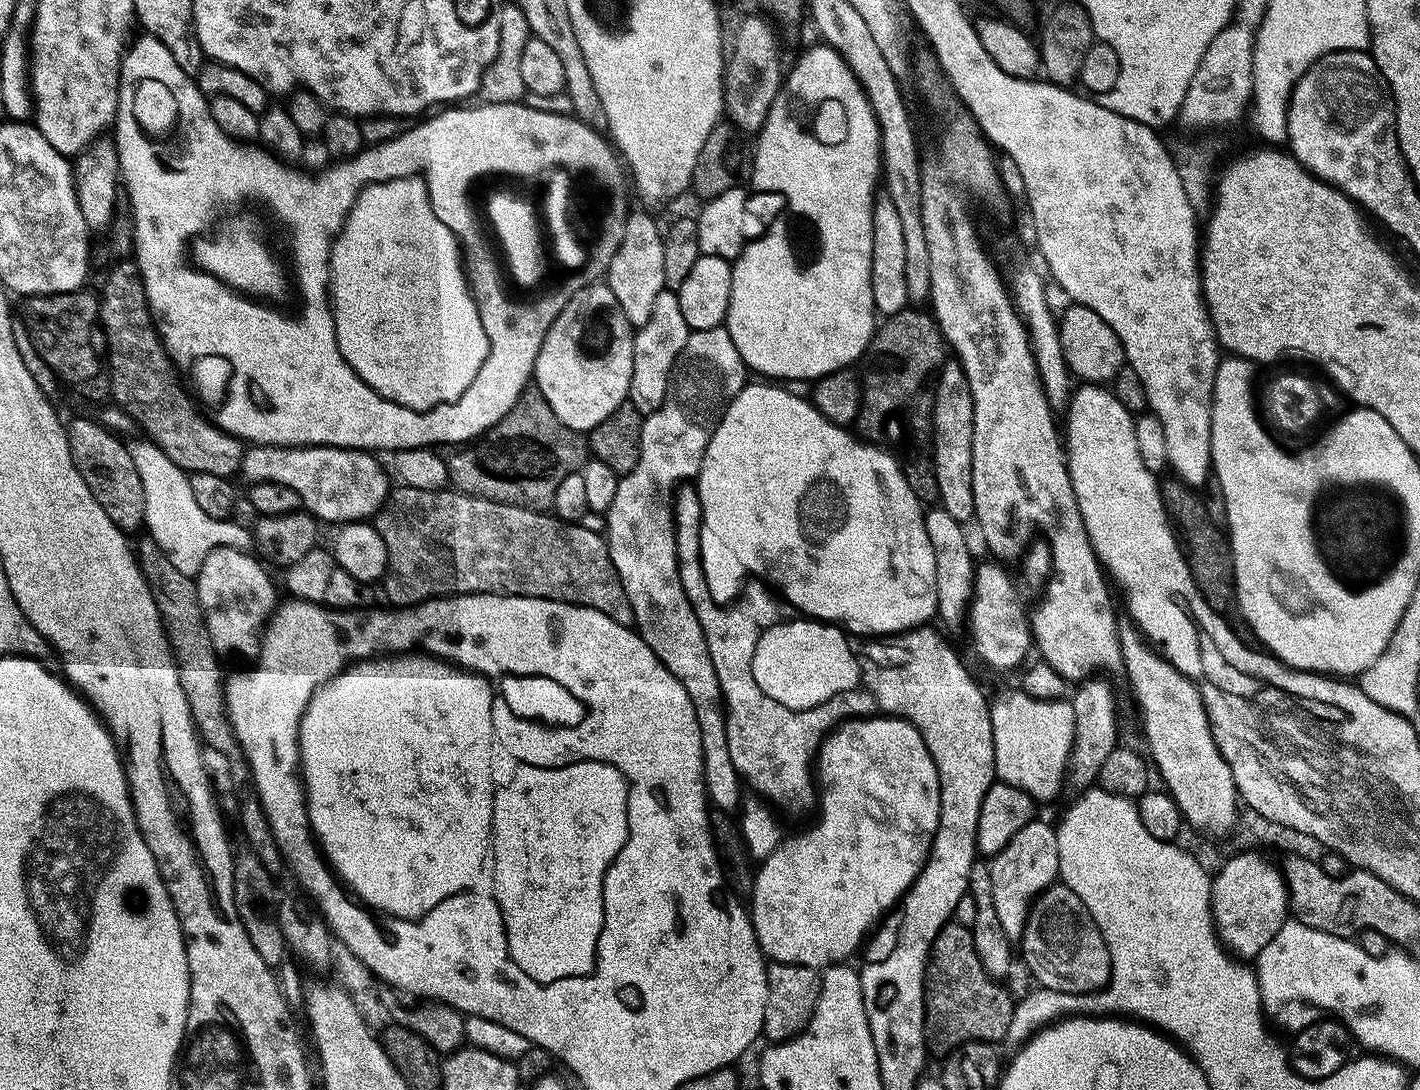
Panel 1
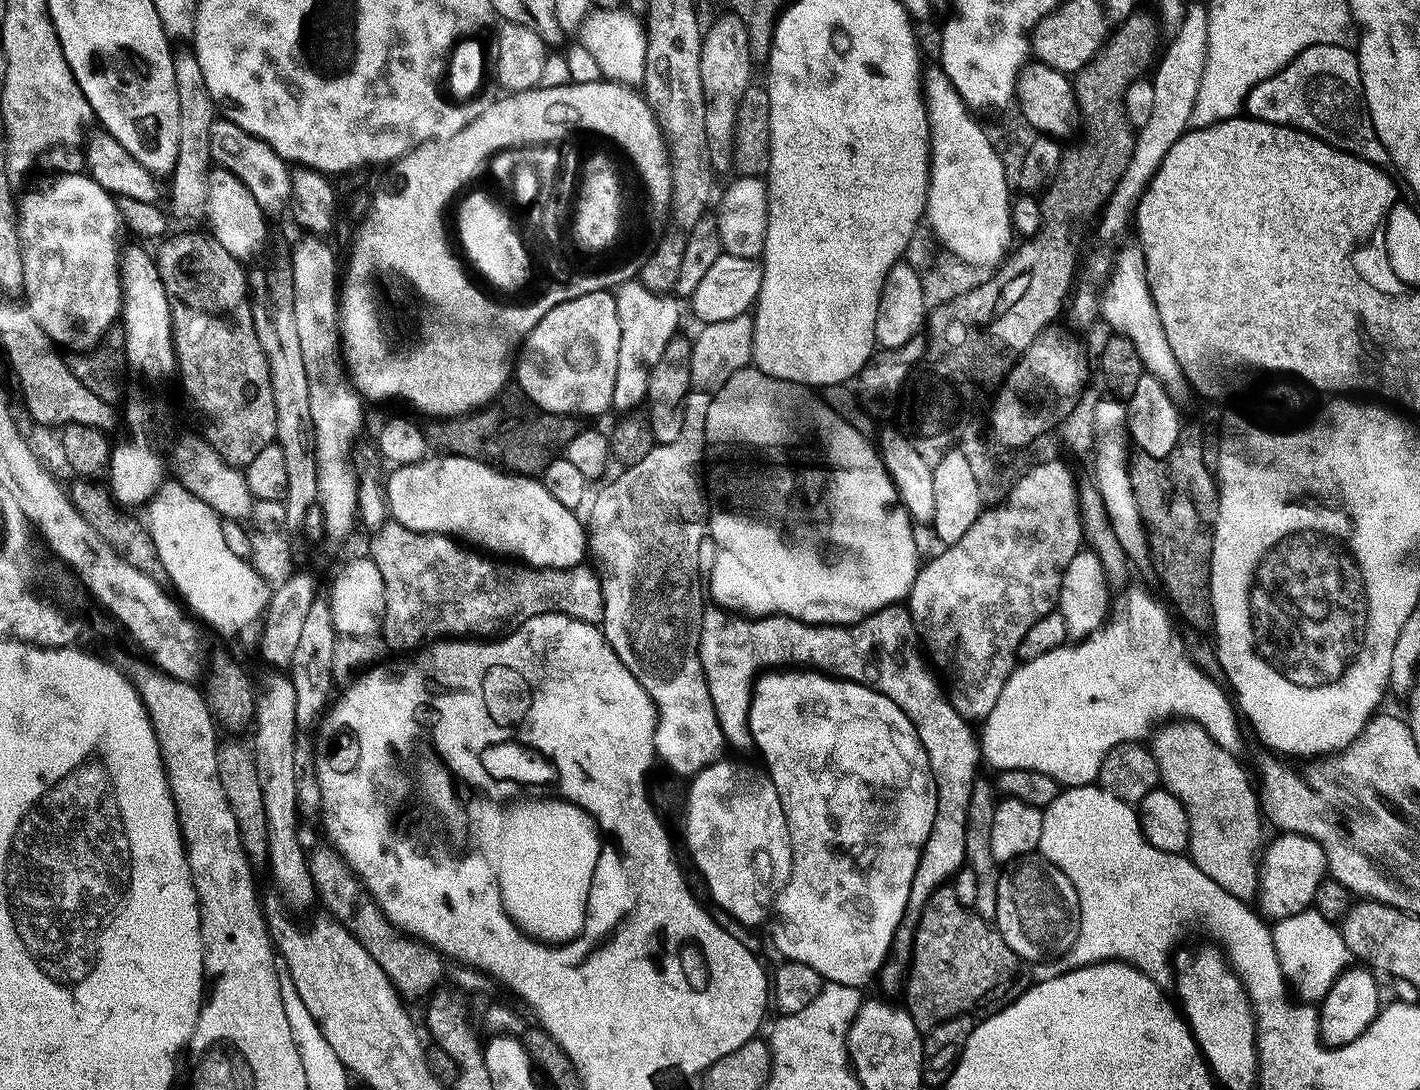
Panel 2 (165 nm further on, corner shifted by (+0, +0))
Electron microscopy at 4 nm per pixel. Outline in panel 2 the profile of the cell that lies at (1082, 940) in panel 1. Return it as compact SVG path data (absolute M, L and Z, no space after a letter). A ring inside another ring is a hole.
M1024 858L1001 875L998 886L998 914L994 924L1002 934L1006 946L1010 946L1010 950L1014 950L1014 954L1018 954L1021 961L1040 960L1044 952L1068 954L1073 951L1076 939L1080 937L1080 899L1070 878L1066 878L1062 870L1058 870L1043 858Z

